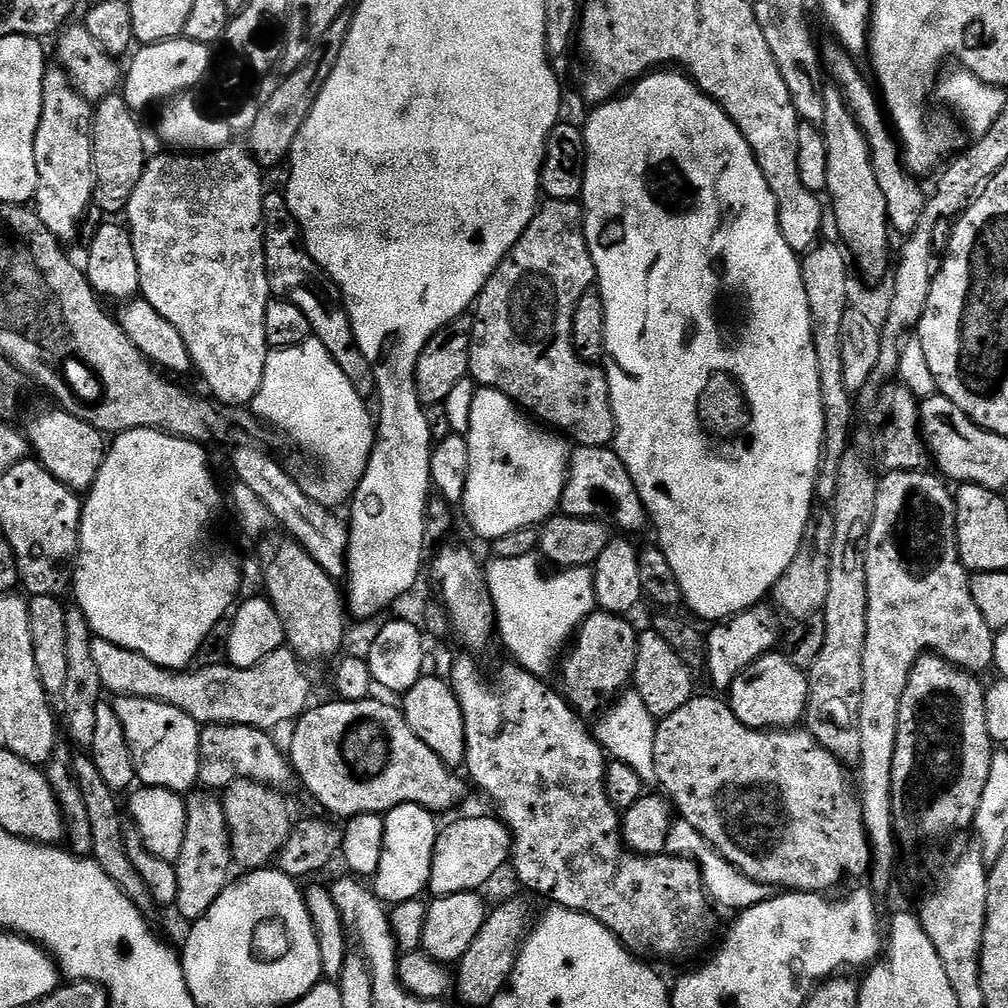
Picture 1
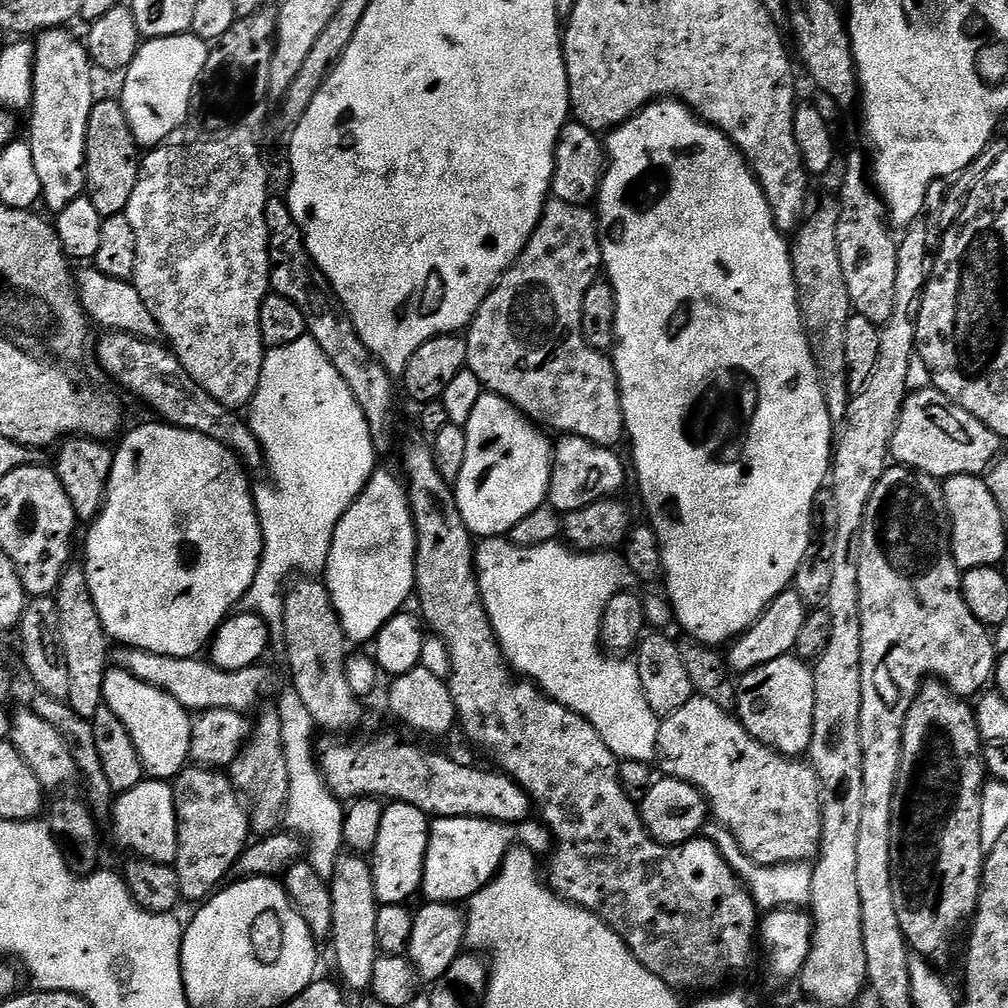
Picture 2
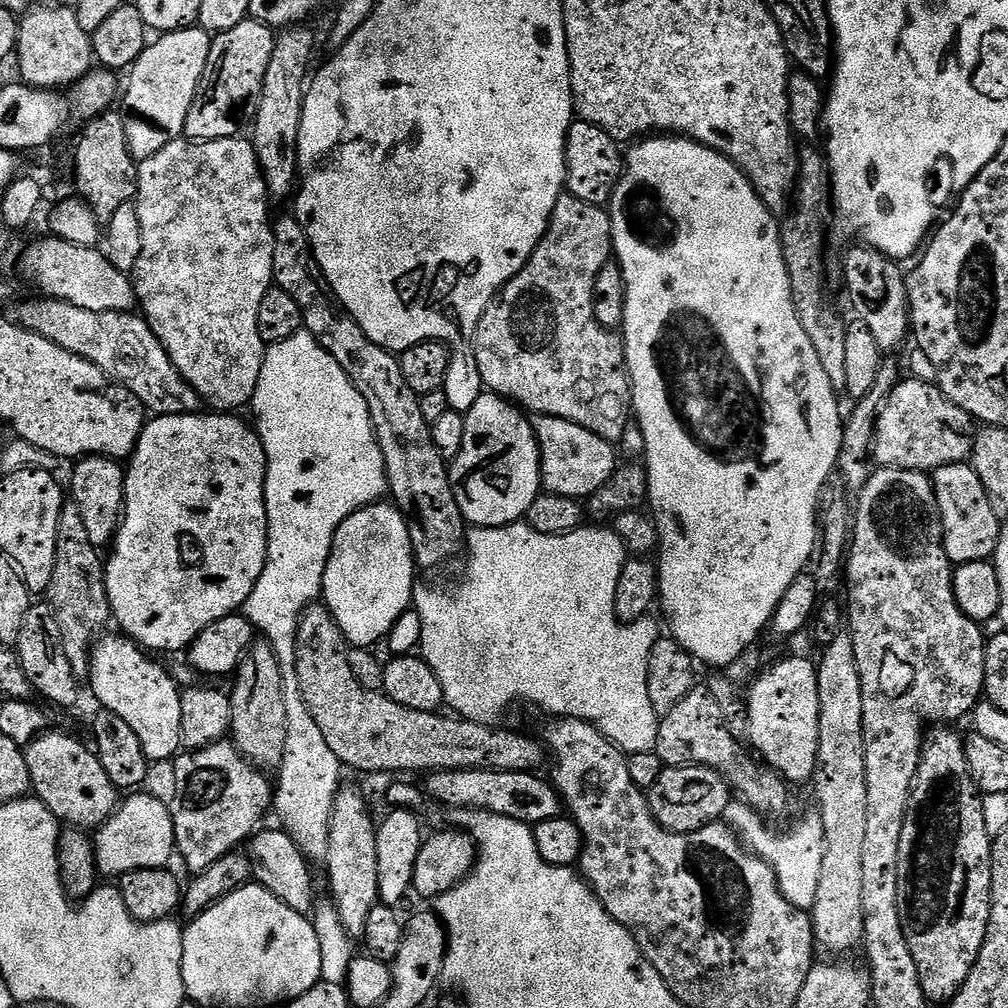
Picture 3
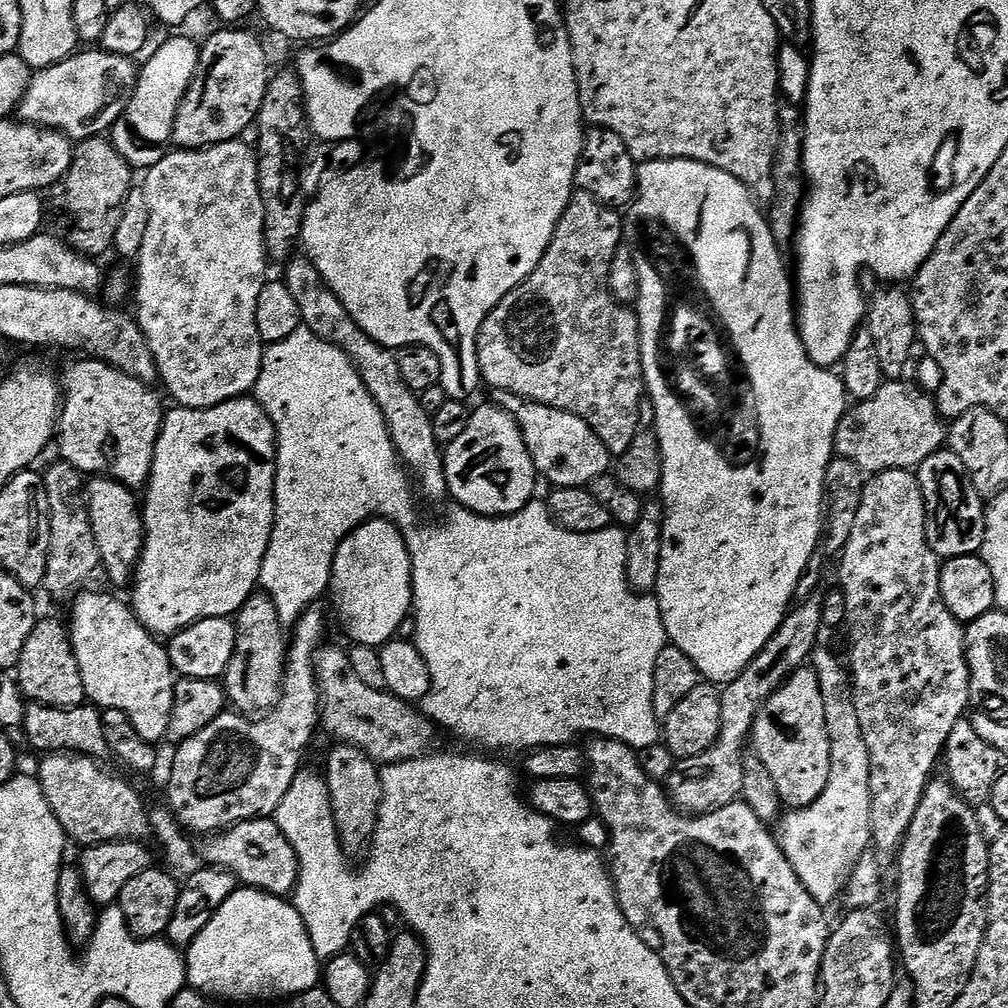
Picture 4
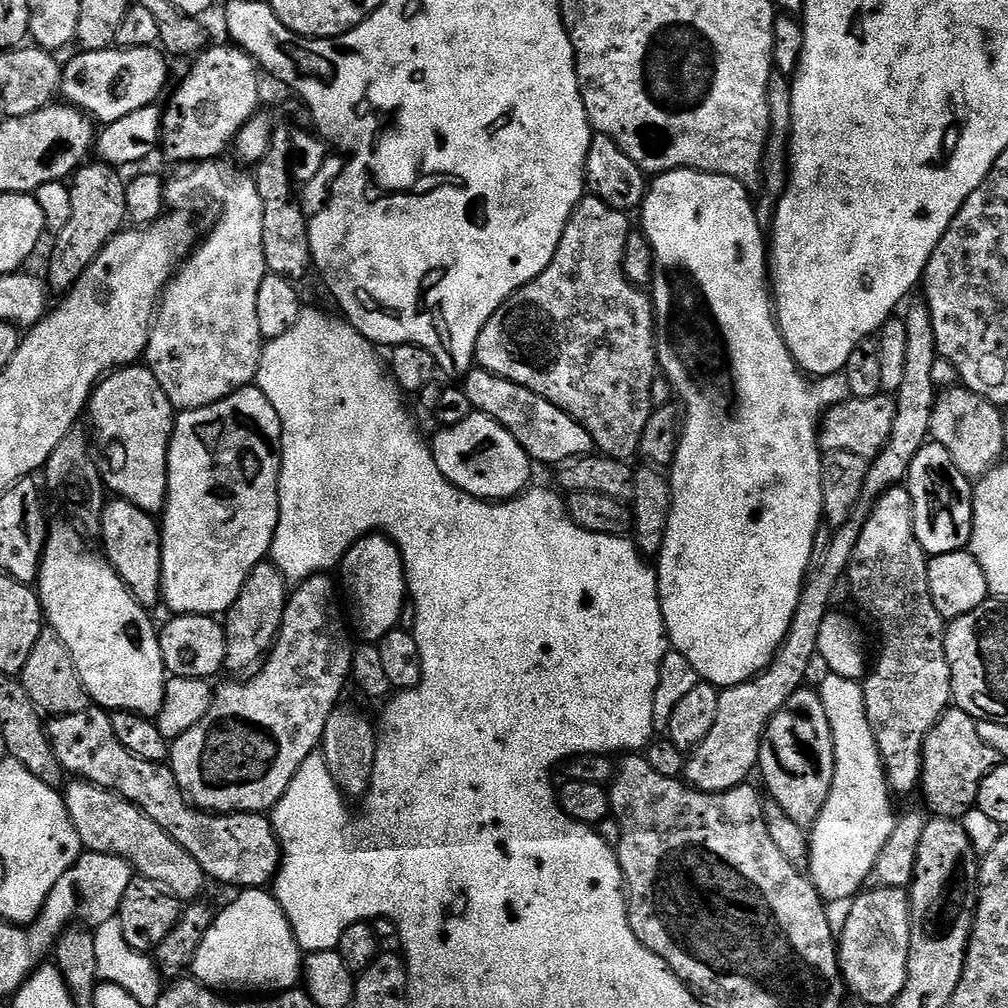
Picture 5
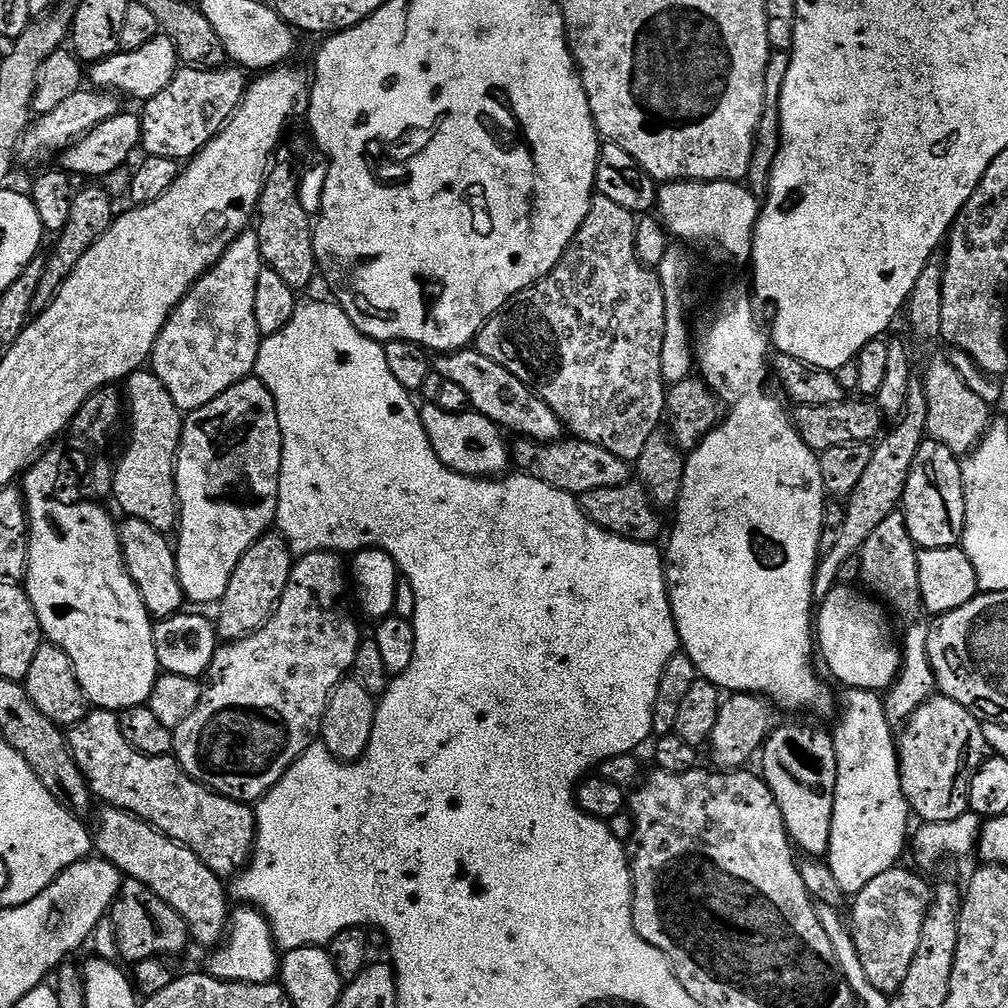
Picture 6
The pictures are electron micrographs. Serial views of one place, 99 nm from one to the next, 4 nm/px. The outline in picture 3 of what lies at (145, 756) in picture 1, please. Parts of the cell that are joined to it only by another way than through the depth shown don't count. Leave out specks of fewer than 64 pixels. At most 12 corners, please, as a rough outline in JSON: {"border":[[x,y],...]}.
{"border":[[123,634],[97,639],[97,705],[149,761],[182,748],[181,689]]}

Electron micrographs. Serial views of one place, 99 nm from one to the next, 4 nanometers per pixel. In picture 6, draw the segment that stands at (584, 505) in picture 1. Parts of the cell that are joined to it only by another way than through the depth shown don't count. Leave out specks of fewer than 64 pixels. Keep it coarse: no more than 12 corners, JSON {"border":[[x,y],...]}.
{"border":[[475,347],[434,371],[517,437],[550,444],[563,422],[541,396]]}

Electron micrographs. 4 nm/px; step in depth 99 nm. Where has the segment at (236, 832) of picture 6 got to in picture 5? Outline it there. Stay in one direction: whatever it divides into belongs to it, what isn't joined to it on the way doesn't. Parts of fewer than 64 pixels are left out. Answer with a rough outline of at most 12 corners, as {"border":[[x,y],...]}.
{"border":[[99,706],[47,721],[69,777],[126,798],[235,890],[271,885],[258,812],[206,812],[167,763],[130,754]]}

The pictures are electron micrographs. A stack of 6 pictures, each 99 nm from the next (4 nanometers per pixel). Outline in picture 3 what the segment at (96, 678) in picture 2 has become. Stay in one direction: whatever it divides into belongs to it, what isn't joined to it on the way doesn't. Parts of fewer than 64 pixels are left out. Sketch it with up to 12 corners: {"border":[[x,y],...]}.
{"border":[[65,503],[46,602],[76,679],[112,620],[101,549]]}

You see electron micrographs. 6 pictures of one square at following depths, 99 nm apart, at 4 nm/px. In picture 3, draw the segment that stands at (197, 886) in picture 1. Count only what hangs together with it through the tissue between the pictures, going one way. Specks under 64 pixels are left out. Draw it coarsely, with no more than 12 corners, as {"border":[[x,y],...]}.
{"border":[[231,742],[174,760],[178,856],[206,871],[256,835],[273,781]]}

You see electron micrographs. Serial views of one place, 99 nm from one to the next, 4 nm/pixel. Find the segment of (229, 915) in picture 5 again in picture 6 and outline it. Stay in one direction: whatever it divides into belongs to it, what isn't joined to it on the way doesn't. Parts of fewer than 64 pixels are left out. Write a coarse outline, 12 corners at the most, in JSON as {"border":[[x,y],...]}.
{"border":[[240,906],[206,971],[270,984],[278,945],[258,908]]}

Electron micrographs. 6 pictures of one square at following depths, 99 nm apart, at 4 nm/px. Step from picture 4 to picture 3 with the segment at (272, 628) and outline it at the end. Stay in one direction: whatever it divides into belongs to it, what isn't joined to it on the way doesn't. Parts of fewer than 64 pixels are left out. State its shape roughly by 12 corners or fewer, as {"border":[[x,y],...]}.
{"border":[[253,639],[231,681],[231,743],[279,769],[287,720],[278,658]]}

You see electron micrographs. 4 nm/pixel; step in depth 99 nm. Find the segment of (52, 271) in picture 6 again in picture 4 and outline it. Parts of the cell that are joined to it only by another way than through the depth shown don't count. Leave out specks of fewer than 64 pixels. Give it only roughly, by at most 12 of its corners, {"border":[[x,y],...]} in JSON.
{"border":[[107,135],[81,140],[62,181],[70,243],[113,251],[134,169]]}

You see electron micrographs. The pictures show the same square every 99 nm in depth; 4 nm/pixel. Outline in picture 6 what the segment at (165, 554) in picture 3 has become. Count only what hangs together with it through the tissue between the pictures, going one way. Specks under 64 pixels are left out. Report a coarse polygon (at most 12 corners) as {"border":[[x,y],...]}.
{"border":[[255,378],[184,416],[180,585],[219,605],[275,525],[284,435]]}

